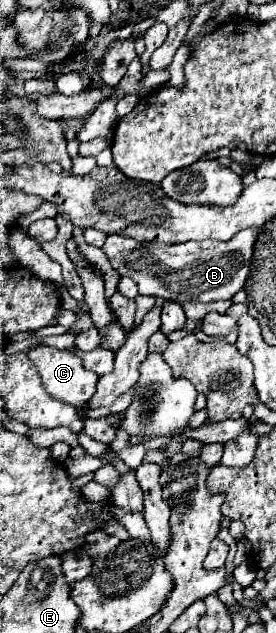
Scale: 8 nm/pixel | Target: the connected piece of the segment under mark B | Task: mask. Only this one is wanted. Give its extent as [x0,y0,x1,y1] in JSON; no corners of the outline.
[102,230,256,302]

